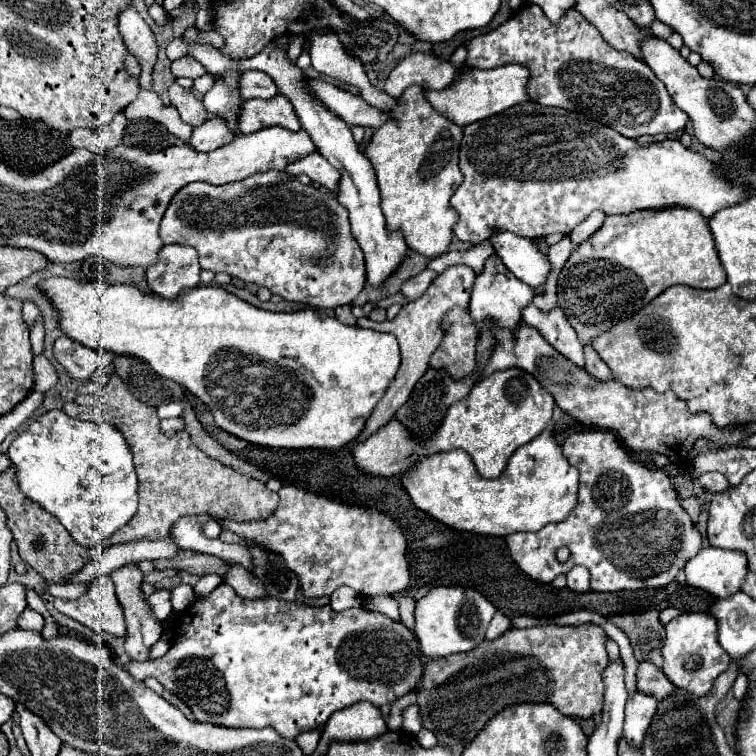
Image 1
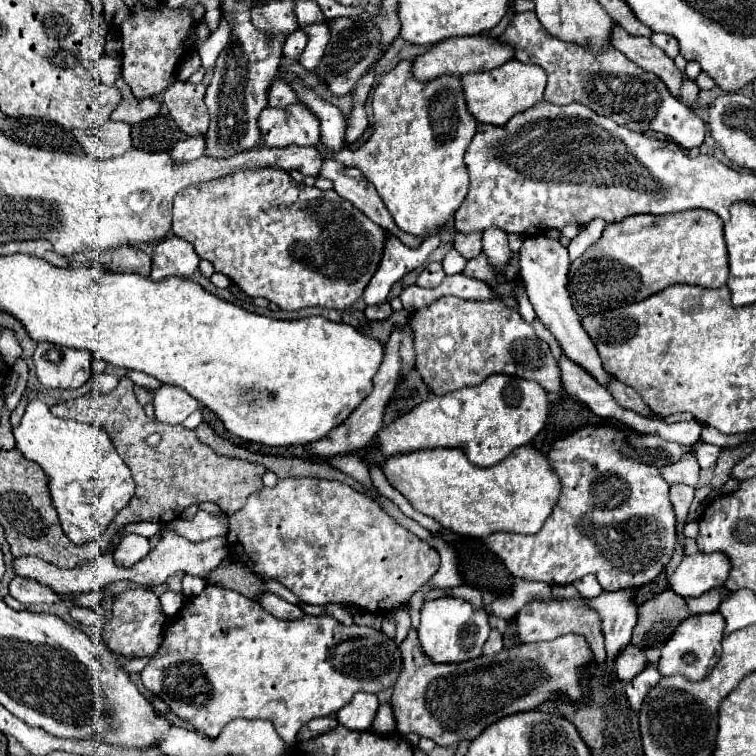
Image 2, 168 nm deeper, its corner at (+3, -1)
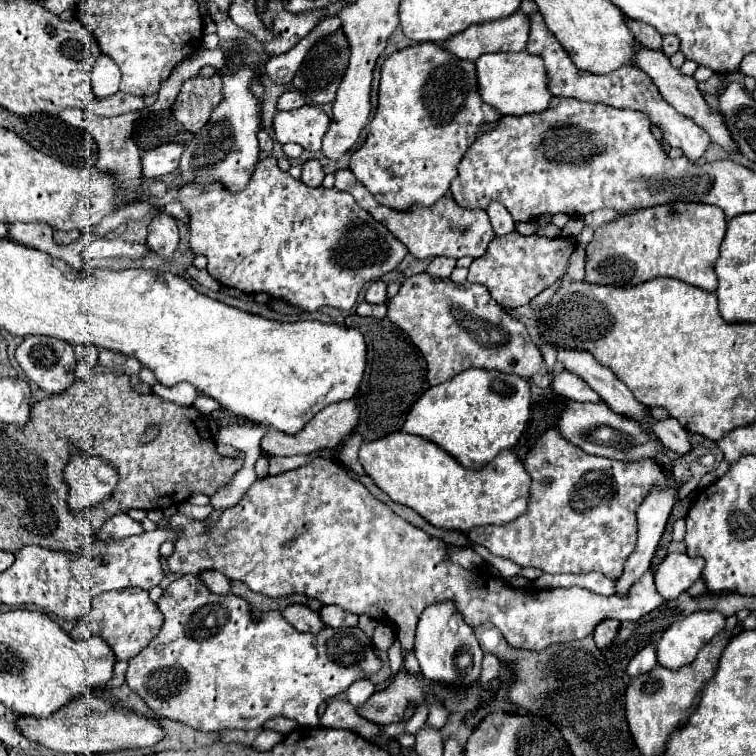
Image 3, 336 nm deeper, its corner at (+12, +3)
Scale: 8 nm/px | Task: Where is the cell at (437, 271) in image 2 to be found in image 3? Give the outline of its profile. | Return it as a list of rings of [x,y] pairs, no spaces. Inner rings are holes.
[[[434,257],[432,263],[426,267],[424,273],[428,273],[430,277],[448,279],[454,267],[456,267],[456,259],[450,259],[450,257]]]

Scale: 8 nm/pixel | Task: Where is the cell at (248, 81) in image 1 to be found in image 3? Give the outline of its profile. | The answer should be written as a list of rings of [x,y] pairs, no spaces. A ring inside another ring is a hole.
[[[286,91],[280,95],[278,99],[278,109],[282,111],[290,111],[290,109],[298,109],[300,105],[304,105],[306,101],[302,99],[302,95],[298,91]]]

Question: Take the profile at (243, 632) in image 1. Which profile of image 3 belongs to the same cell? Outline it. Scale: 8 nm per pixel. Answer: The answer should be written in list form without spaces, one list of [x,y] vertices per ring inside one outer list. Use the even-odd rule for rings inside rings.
[[[182,575],[180,579],[176,579],[160,597],[158,609],[164,615],[164,625],[162,625],[160,633],[154,637],[154,641],[144,651],[140,651],[136,657],[132,657],[128,661],[130,667],[126,673],[126,683],[132,691],[136,691],[146,701],[146,705],[156,713],[156,717],[180,721],[180,723],[186,723],[186,725],[198,729],[198,731],[210,731],[212,733],[212,731],[228,731],[228,729],[244,729],[244,731],[262,729],[262,725],[274,717],[286,717],[286,719],[296,721],[298,725],[316,727],[318,725],[316,709],[320,703],[334,699],[336,695],[344,693],[354,681],[366,679],[372,673],[378,673],[382,669],[382,661],[376,655],[376,647],[372,645],[372,641],[366,637],[366,633],[362,629],[358,629],[358,627],[340,627],[340,629],[324,627],[320,633],[300,633],[290,623],[284,621],[280,611],[268,611],[268,613],[262,613],[260,619],[254,619],[250,609],[248,609],[248,601],[244,601],[242,597],[236,597],[236,595],[210,593],[208,587],[200,579],[196,579],[194,575]]]

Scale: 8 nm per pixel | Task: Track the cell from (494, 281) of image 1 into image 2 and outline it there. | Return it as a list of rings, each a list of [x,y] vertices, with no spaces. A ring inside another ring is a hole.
[[[491,227],[483,233],[483,253],[489,257],[489,261],[497,267],[503,269],[511,257],[509,241],[507,241],[507,231],[501,231],[497,227]]]

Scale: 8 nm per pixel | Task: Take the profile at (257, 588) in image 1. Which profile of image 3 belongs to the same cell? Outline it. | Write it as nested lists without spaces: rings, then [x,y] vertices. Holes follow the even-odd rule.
[[[288,605],[286,609],[282,609],[282,617],[300,631],[316,633],[324,627],[320,615],[308,607],[304,607],[304,605]]]

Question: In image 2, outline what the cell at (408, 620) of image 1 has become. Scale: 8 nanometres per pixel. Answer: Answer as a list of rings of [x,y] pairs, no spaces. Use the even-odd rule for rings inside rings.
[[[411,629],[399,651],[403,667],[391,697],[397,731],[401,735],[413,731],[445,747],[473,741],[501,717],[537,709],[543,701],[561,697],[581,701],[581,677],[593,657],[585,637],[573,633],[553,641],[503,649],[497,657],[481,655],[477,661],[465,661],[463,665],[433,665],[419,645],[417,631]]]

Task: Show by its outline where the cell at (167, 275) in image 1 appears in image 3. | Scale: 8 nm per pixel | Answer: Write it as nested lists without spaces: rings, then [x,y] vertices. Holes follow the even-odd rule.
[[[164,213],[156,215],[152,223],[148,225],[146,245],[154,255],[162,259],[172,257],[174,251],[178,249],[178,227],[176,227],[174,217],[164,215]]]

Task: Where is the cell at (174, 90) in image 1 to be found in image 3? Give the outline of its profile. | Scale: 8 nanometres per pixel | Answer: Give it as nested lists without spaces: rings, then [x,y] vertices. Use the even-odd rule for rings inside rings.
[[[218,73],[212,77],[198,75],[188,79],[172,105],[176,121],[180,121],[190,133],[200,131],[208,121],[210,109],[220,101],[220,87],[222,79]]]

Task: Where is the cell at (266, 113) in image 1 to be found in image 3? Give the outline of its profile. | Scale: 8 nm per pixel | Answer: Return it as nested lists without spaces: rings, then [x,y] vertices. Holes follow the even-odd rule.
[[[318,105],[278,111],[272,121],[272,133],[278,143],[298,143],[308,151],[320,151],[320,143],[328,127],[330,117]]]

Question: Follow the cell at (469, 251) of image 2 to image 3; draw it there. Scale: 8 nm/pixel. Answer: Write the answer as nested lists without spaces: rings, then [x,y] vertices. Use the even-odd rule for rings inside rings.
[[[350,169],[336,171],[336,183],[334,185],[336,185],[336,189],[350,193],[362,209],[366,209],[376,221],[386,225],[388,231],[392,231],[392,235],[398,241],[402,241],[408,247],[408,251],[418,259],[438,257],[438,255],[454,257],[454,259],[460,259],[464,255],[480,257],[480,255],[484,255],[486,245],[494,239],[494,231],[492,231],[492,225],[488,221],[486,211],[482,211],[482,209],[466,211],[466,209],[458,207],[452,201],[452,197],[442,197],[440,201],[436,201],[436,205],[432,205],[428,209],[416,207],[408,213],[398,213],[394,209],[388,209],[388,207],[376,203],[372,193],[364,185],[358,183],[358,179],[354,177],[354,173]]]

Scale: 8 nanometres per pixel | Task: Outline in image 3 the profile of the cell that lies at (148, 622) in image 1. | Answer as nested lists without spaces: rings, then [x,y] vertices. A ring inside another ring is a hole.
[[[114,515],[112,519],[108,519],[104,523],[104,527],[100,529],[98,533],[98,539],[102,541],[112,541],[112,539],[126,539],[126,537],[132,537],[132,535],[138,535],[142,529],[142,525],[134,519],[130,519],[128,515]]]

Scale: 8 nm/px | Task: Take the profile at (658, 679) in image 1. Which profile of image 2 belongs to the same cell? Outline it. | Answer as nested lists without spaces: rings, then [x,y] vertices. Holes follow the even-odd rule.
[[[629,643],[625,649],[621,649],[621,653],[617,655],[615,659],[615,669],[617,669],[617,675],[621,677],[621,681],[629,681],[633,679],[643,667],[647,665],[645,661],[645,655],[641,649],[637,649],[633,643]]]

